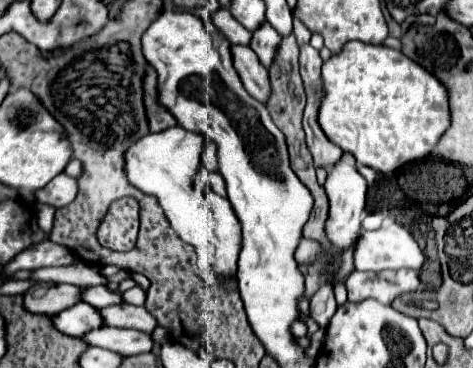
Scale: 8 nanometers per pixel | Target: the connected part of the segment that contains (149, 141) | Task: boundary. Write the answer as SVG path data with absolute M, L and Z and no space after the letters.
M171 127L159 133L149 133L137 139L123 153L125 159L125 175L131 185L141 189L143 193L155 195L165 209L179 209L177 217L173 217L175 229L191 229L191 243L211 243L215 245L215 265L213 271L219 279L235 279L237 275L237 259L241 251L241 223L231 207L231 203L215 195L209 189L197 191L193 185L193 177L201 167L201 153L205 149L205 137L187 131L183 127Z

